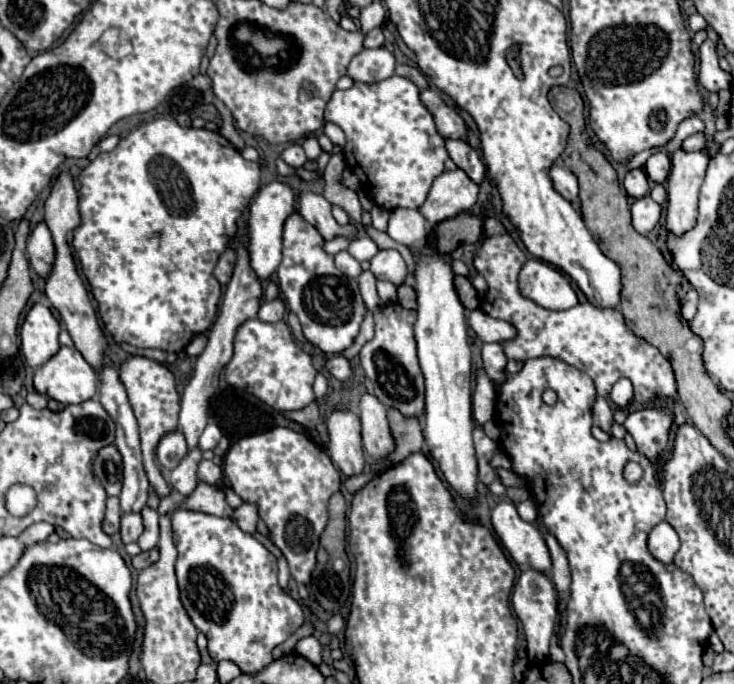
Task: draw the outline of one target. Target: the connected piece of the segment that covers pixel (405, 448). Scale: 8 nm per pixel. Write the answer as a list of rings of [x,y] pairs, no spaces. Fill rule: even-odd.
[[[395,408],[387,410],[387,418],[389,418],[389,426],[391,426],[391,432],[393,432],[393,438],[397,444],[393,456],[389,456],[389,462],[397,464],[397,462],[403,462],[409,454],[421,452],[423,442],[425,442],[421,422],[415,416],[411,416],[411,418],[403,416]]]

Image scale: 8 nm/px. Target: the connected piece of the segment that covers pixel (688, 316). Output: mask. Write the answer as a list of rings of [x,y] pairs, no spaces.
[[[689,290],[687,296],[681,300],[681,316],[689,322],[689,320],[693,320],[695,312],[697,312],[697,292]]]

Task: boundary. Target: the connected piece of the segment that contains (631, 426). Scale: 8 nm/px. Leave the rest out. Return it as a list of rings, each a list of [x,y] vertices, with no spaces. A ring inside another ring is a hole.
[[[647,406],[643,410],[631,412],[623,426],[633,436],[637,444],[637,452],[647,460],[655,462],[669,442],[673,420],[675,416],[669,408]]]

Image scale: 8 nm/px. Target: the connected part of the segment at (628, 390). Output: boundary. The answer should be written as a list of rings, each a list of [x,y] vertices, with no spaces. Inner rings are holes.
[[[625,378],[617,380],[615,386],[613,386],[613,394],[611,394],[609,398],[611,398],[611,402],[615,402],[619,408],[627,408],[627,406],[631,404],[631,400],[633,400],[633,386],[631,386],[631,382],[625,380]]]

